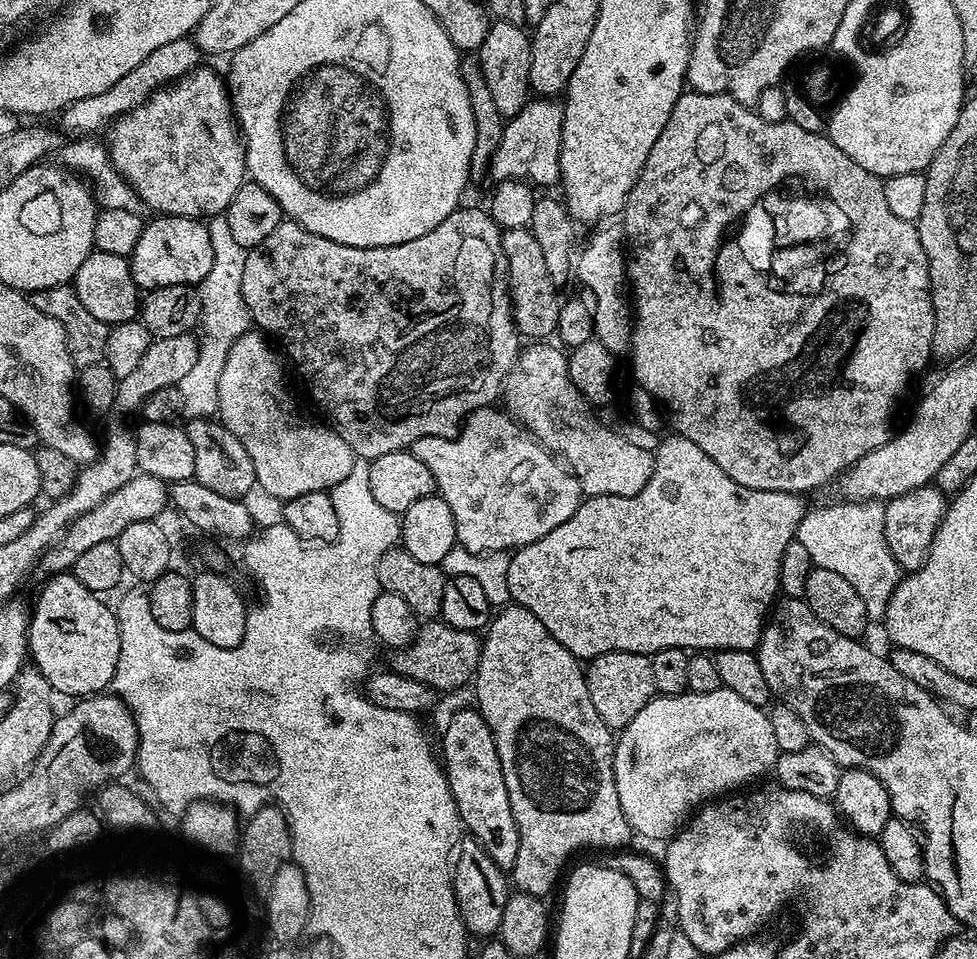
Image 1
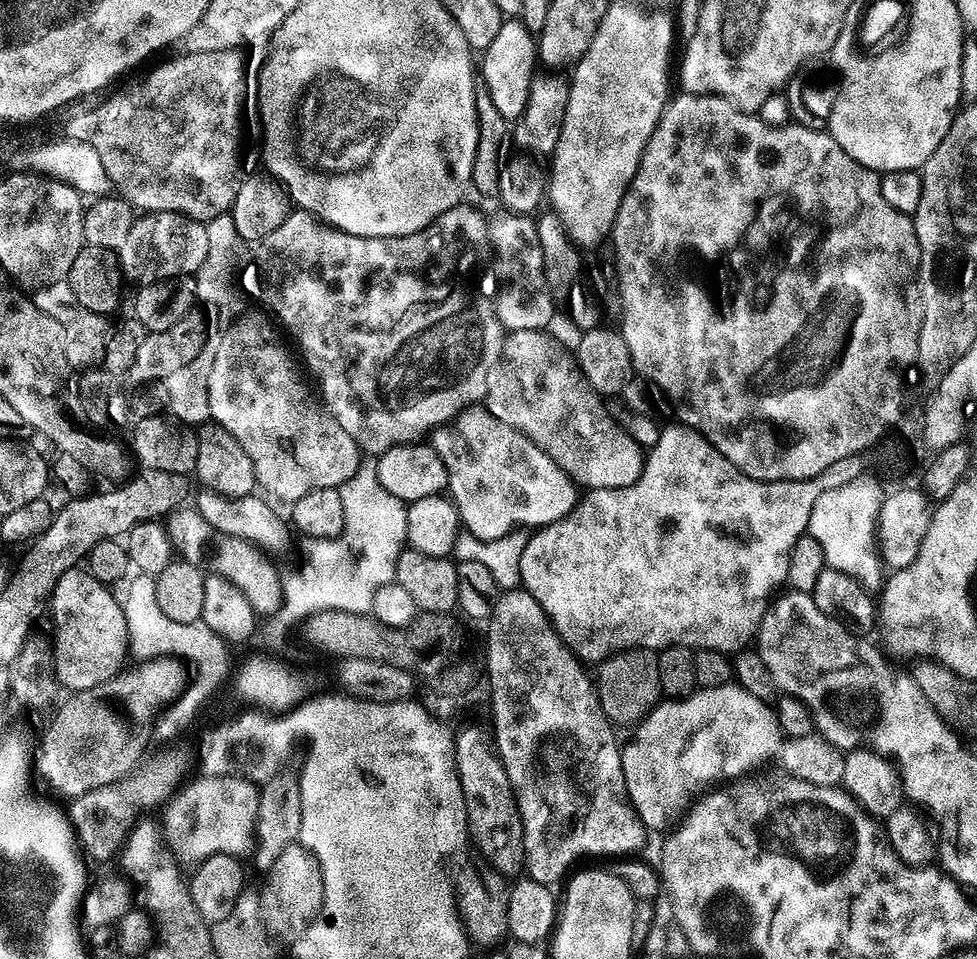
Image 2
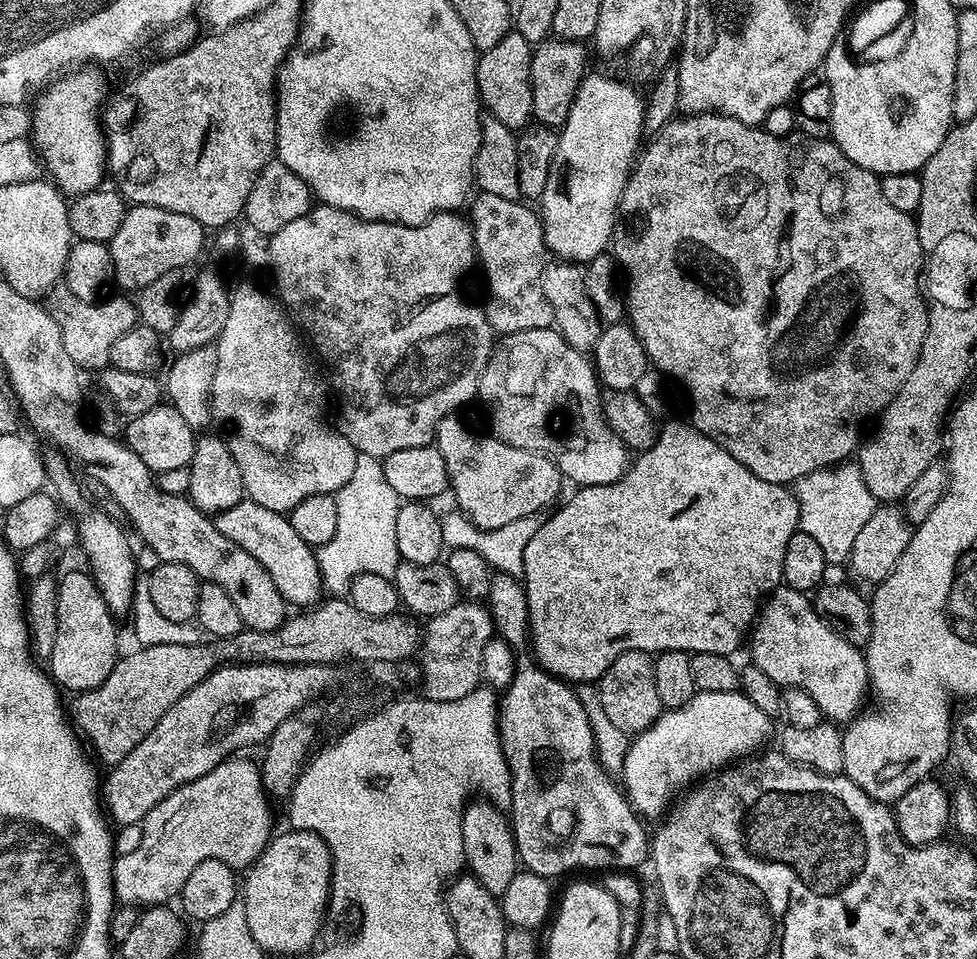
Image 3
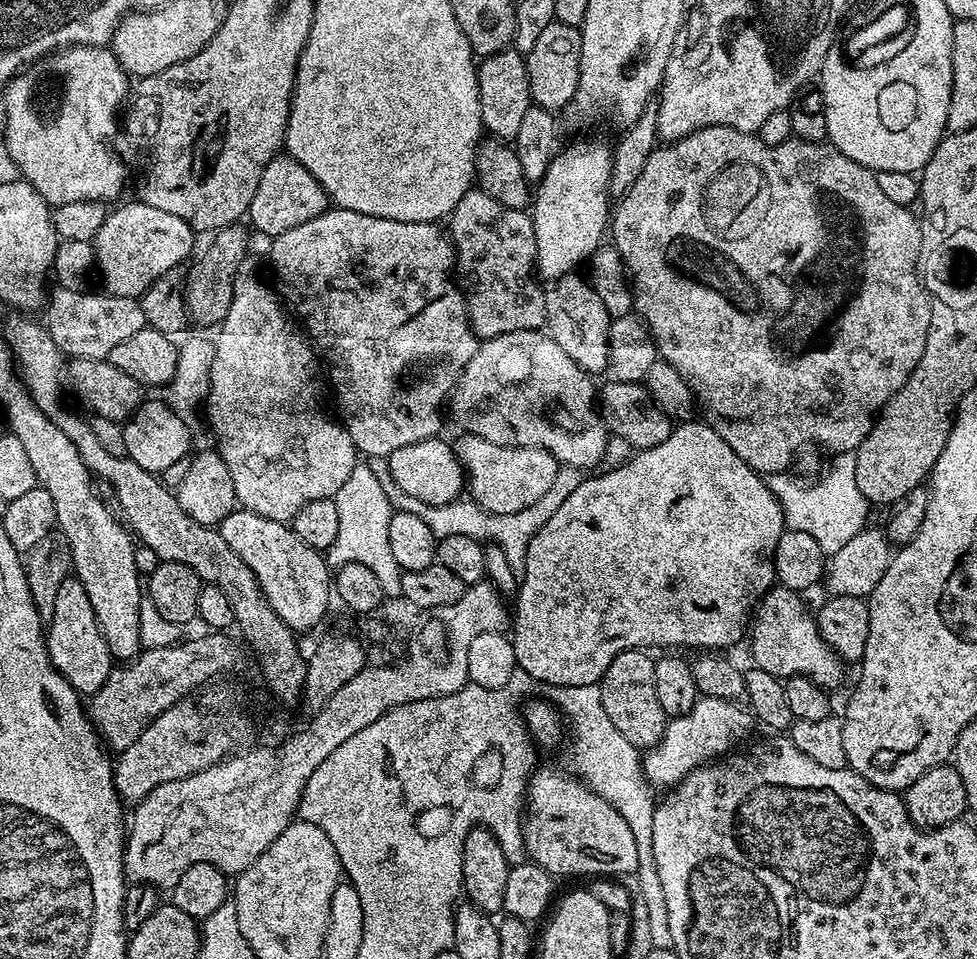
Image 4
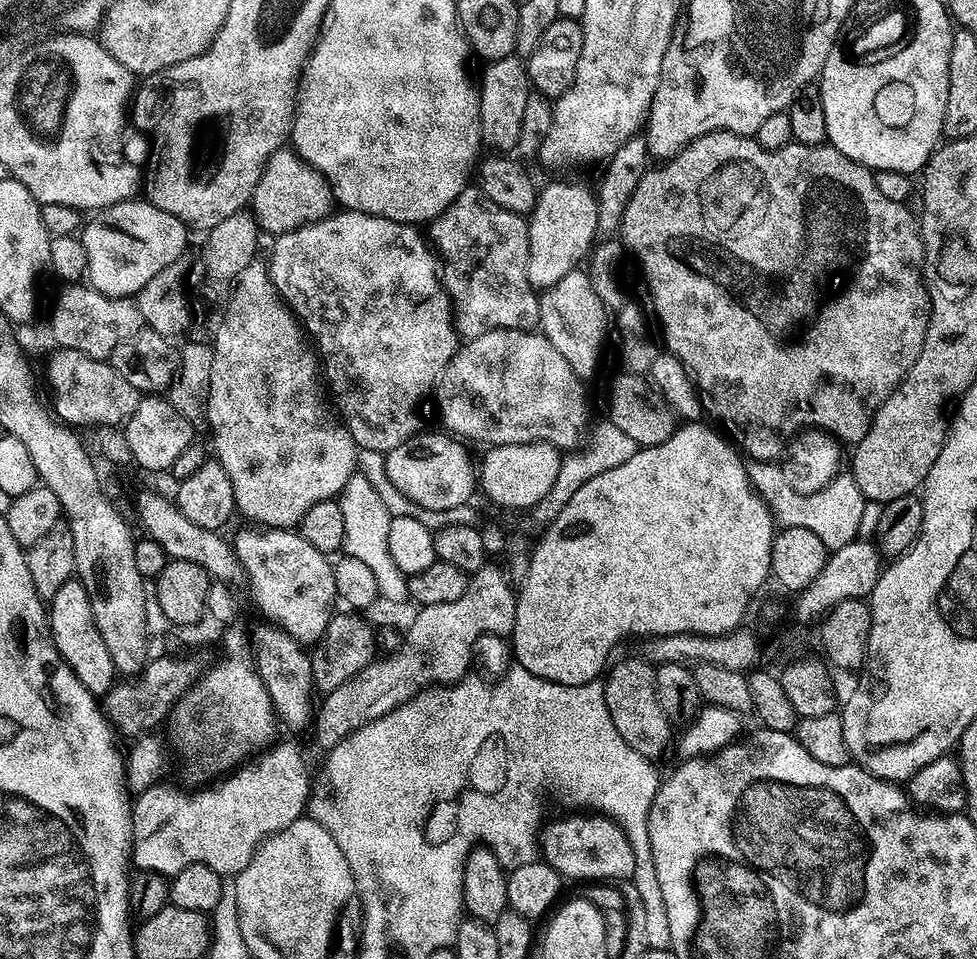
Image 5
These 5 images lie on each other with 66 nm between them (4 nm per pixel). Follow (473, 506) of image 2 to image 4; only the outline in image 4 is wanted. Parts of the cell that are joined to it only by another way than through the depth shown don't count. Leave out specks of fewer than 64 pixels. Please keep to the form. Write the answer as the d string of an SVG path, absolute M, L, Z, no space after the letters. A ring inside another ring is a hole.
M467 434L459 437L454 447L456 456L463 464L466 473L466 488L471 499L488 512L512 514L526 510L531 503L538 501L550 489L558 469L558 461L545 448L511 448L494 446L477 436Z

